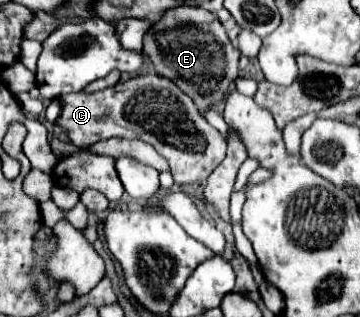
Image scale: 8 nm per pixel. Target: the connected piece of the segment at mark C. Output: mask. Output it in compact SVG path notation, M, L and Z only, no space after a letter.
M153 75L153 85L137 89L109 87L95 93L69 93L57 97L61 111L57 125L67 131L69 141L75 147L91 147L97 141L111 137L141 139L155 147L155 151L169 161L171 175L177 185L203 181L225 159L227 141L211 127L193 101L169 79Z

